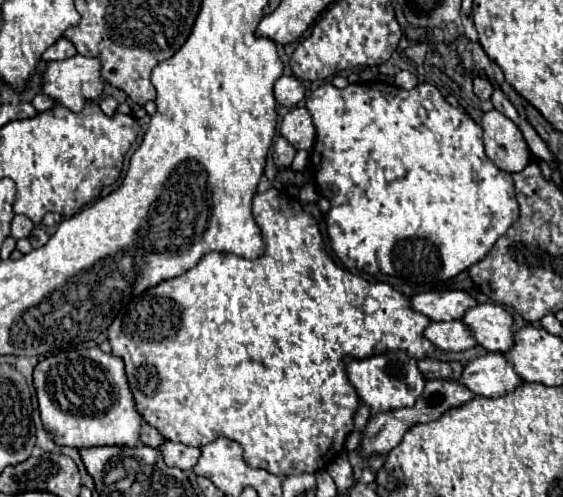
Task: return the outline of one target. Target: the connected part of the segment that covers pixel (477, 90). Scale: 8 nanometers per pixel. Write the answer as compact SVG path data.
M474 78L474 94L476 94L480 100L490 100L492 92L494 92L494 88L492 88L492 84L490 84L488 80L484 80L484 78Z

